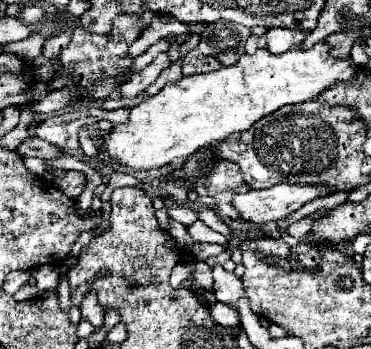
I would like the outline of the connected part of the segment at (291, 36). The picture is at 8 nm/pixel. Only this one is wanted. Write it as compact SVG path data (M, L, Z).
M268 29L266 31L266 49L272 55L280 55L290 51L294 45L300 45L302 39L306 37L306 33L302 31L292 31L292 29Z

